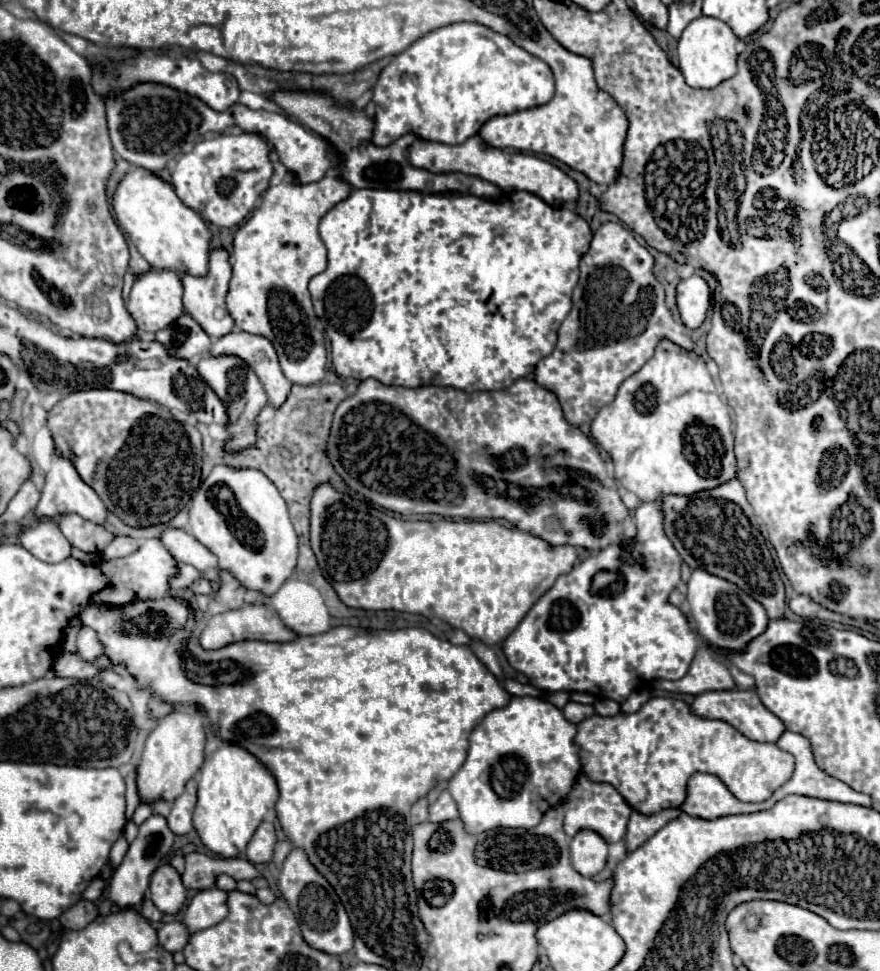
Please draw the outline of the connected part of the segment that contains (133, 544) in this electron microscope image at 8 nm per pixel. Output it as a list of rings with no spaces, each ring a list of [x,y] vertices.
[[[117,536],[101,554],[105,560],[111,560],[111,558],[121,558],[121,556],[127,556],[127,554],[133,554],[135,550],[139,548],[139,542],[135,538],[129,538],[129,536]]]

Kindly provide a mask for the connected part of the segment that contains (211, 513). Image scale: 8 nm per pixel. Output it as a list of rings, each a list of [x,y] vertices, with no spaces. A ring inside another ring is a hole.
[[[215,466],[193,494],[189,532],[217,556],[221,570],[233,572],[247,588],[273,596],[297,562],[297,534],[275,484],[255,468]]]

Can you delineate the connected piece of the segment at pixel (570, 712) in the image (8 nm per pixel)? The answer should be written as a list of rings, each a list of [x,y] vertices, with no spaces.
[[[569,702],[565,708],[563,708],[563,714],[569,722],[573,724],[579,724],[581,720],[589,718],[595,714],[595,708],[593,706],[585,706],[585,704],[577,704],[577,702]]]

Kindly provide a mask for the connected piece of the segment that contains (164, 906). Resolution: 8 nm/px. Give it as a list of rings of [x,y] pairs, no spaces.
[[[163,864],[153,872],[149,894],[153,904],[165,914],[177,914],[187,898],[181,874],[171,864]]]

